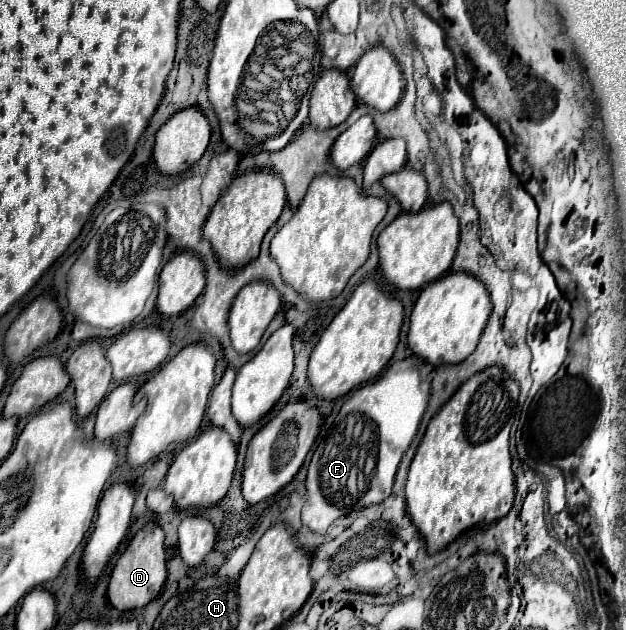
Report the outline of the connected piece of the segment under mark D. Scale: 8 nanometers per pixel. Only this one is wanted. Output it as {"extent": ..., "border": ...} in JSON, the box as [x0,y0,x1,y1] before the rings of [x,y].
{"extent":[107,521,167,611],"border":[[[149,521],[133,535],[127,549],[121,553],[121,557],[117,559],[111,571],[109,585],[107,585],[109,603],[121,611],[147,605],[153,597],[159,595],[165,583],[165,577],[167,577],[165,563],[167,563],[167,555],[165,555],[165,545],[163,545],[163,529],[155,521]]]}

